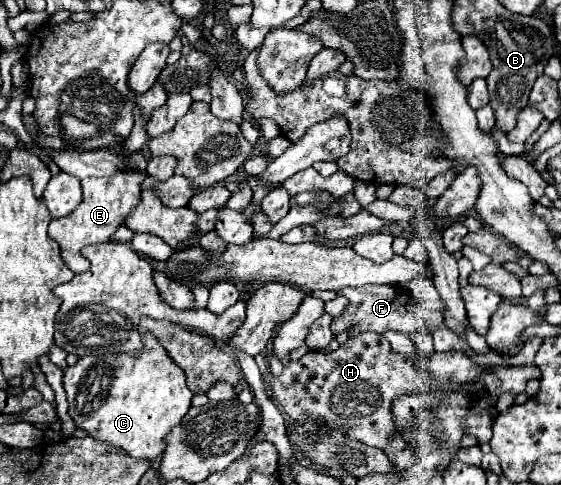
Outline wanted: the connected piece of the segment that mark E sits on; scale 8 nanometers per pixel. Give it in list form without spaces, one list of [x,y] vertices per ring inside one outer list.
[[[118,171],[114,177],[88,177],[82,181],[82,193],[84,201],[74,209],[70,215],[62,219],[52,219],[50,223],[50,237],[60,245],[60,257],[62,261],[74,271],[84,273],[88,271],[88,259],[80,255],[80,249],[92,243],[104,243],[110,239],[110,235],[122,225],[122,219],[140,203],[140,187],[142,187],[144,175],[140,171]]]

